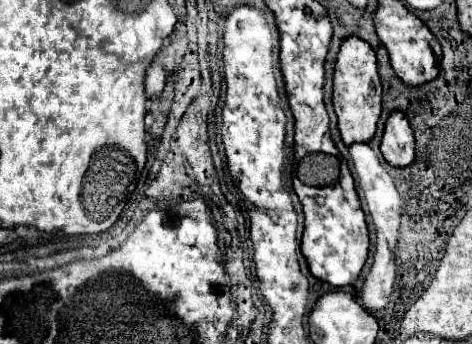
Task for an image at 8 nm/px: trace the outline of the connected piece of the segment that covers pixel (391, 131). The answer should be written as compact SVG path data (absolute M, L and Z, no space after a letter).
M393 110L385 122L383 140L379 146L383 158L391 166L409 166L415 160L415 138L403 112Z

